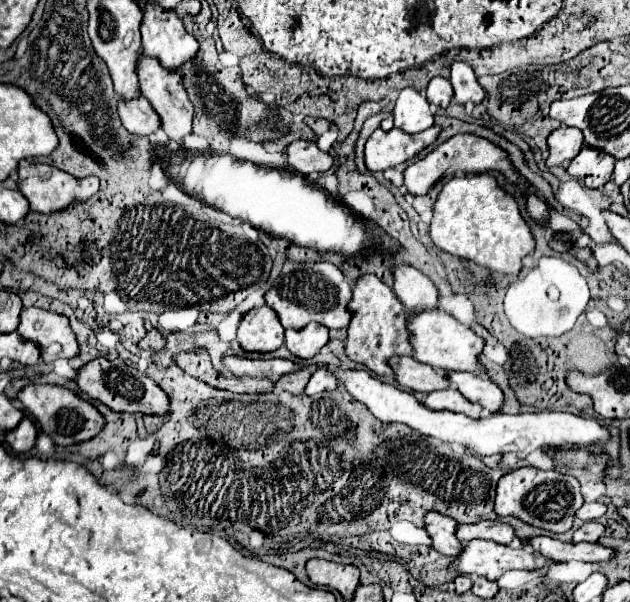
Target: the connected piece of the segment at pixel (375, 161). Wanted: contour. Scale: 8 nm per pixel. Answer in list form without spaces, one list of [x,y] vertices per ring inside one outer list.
[[[432,125],[430,129],[414,135],[404,133],[396,127],[390,131],[376,129],[368,137],[364,149],[368,171],[386,171],[388,167],[396,167],[400,163],[414,159],[422,149],[430,147],[438,139],[440,131],[440,125]]]

